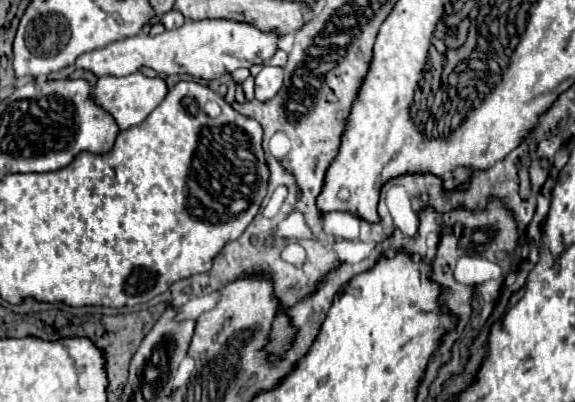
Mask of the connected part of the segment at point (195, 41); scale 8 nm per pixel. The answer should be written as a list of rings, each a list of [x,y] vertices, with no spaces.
[[[198,20],[186,22],[182,28],[166,30],[158,36],[138,34],[126,40],[112,42],[100,50],[82,54],[76,60],[76,68],[92,72],[94,76],[128,76],[138,72],[142,66],[156,70],[160,76],[166,74],[190,74],[196,78],[212,80],[224,72],[236,68],[250,68],[252,64],[264,64],[278,50],[278,34],[258,32],[250,24],[234,20]]]

